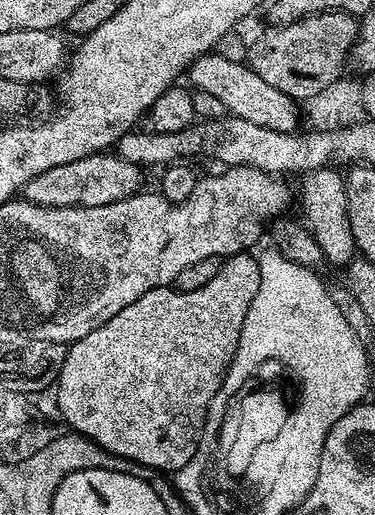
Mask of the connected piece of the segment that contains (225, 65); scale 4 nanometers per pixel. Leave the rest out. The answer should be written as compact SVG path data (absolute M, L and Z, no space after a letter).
M212 51L192 61L189 66L189 77L190 73L192 86L201 91L209 91L209 95L221 99L232 118L248 120L279 133L296 132L295 124L299 121L298 115L295 114L296 102L277 91L277 87L269 87L269 83L265 83L261 75L254 73L250 64L225 59L217 51Z

